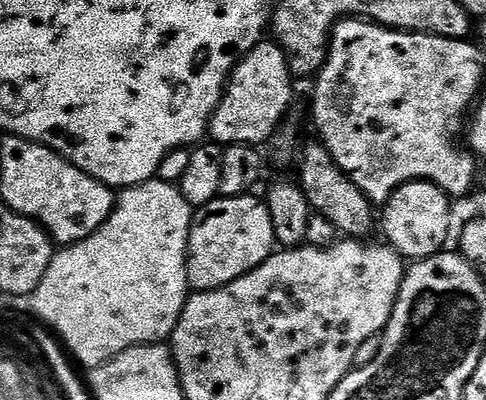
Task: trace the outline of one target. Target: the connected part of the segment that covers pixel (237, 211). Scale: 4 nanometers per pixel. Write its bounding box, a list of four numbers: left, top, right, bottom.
[188,194,277,292]

